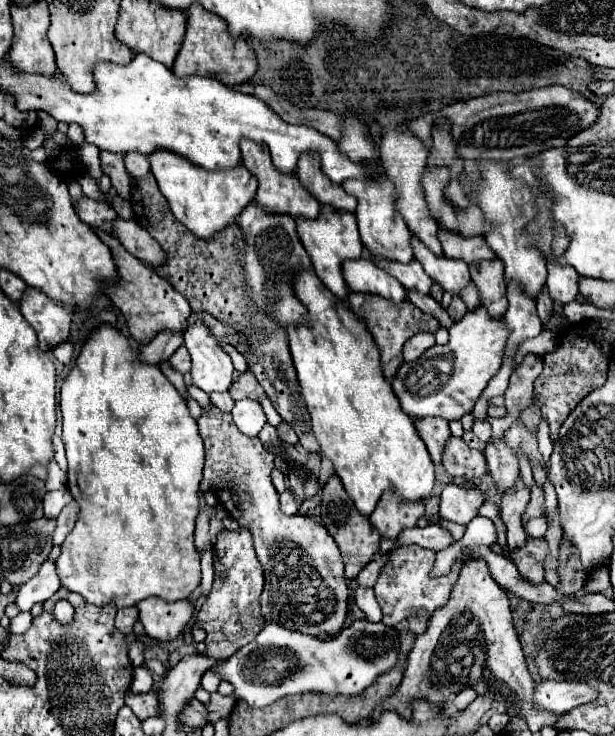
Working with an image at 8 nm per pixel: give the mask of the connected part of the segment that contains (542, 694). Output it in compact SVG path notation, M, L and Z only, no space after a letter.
M544 681L536 687L534 703L558 715L586 705L598 697L598 691L584 681Z

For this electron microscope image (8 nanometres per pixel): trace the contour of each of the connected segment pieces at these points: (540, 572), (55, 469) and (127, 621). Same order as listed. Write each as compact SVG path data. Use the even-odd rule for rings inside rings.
M528 537L526 545L512 551L510 559L518 567L518 571L532 583L542 583L544 581L544 557L548 555L548 543L546 539L534 539Z
M52 459L48 463L48 481L46 481L46 489L52 491L52 489L60 489L66 485L66 473L58 467L58 463Z
M122 607L116 615L116 629L124 635L130 635L134 629L134 623L138 621L138 609L136 607Z

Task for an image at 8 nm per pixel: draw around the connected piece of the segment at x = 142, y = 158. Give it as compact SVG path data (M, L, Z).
M126 153L124 155L124 163L126 163L126 171L134 177L134 179L140 179L144 175L150 173L150 161L148 161L148 155L142 155L142 153Z

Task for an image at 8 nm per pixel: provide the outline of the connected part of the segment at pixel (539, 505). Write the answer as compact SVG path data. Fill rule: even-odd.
M534 483L530 491L532 491L532 499L530 499L530 503L528 503L528 507L526 507L524 515L522 515L522 521L528 521L532 517L544 515L544 489Z

